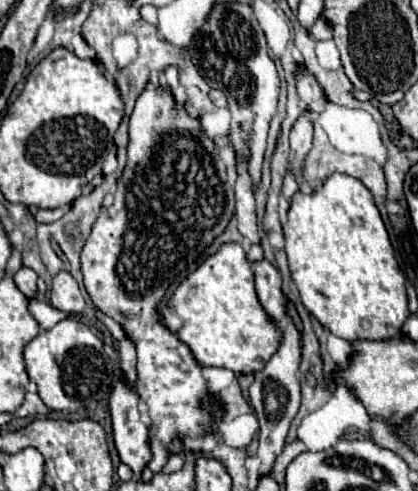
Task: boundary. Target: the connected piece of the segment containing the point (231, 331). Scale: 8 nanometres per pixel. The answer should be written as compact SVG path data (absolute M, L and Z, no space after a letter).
M223 244L217 254L193 270L175 290L167 310L161 312L161 320L191 348L199 364L229 368L235 374L263 370L281 342L281 330L265 318L255 292L253 270L241 244Z

